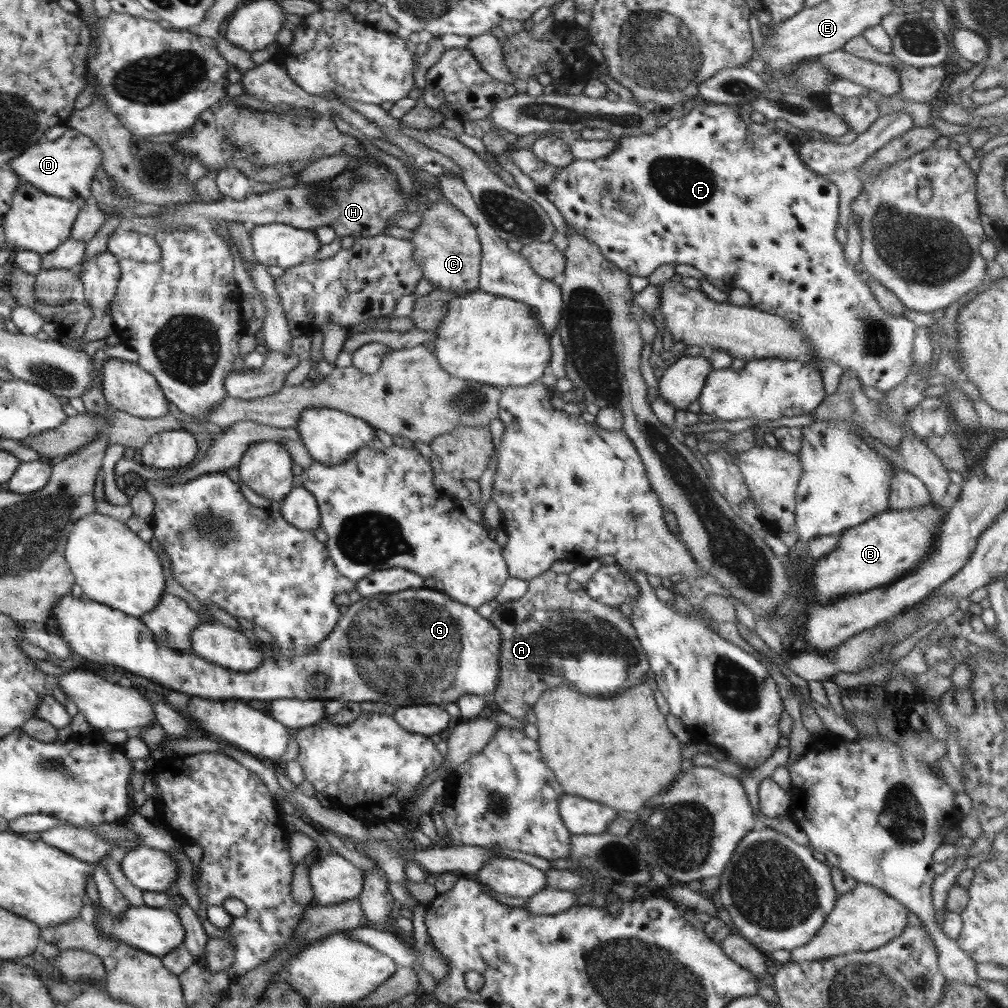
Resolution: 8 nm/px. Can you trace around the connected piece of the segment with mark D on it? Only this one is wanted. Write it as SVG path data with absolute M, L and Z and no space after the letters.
M68 128L58 139L43 139L33 148L5 164L12 166L22 179L45 191L46 194L86 202L92 199L90 183L96 170L104 164L104 151L89 135Z

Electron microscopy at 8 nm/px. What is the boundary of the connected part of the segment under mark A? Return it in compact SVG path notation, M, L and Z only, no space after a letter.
M548 569L527 581L528 590L522 598L500 604L488 618L501 634L498 688L494 690L491 698L496 702L498 711L524 723L525 735L537 741L538 730L535 725L526 722L526 713L546 690L554 690L555 687L567 683L581 694L589 696L613 691L624 692L646 683L649 662L631 620L622 614L619 607L608 606L590 598L584 588L571 591L567 587L570 581L569 574L557 574Z

